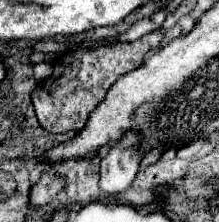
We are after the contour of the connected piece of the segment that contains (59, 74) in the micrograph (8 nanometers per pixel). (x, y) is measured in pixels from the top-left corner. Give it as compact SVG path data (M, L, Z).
M155 30L133 42L117 42L113 46L99 46L93 50L73 50L57 56L53 64L53 74L45 78L31 94L39 124L54 134L80 131L85 126L89 114L99 106L107 90L115 84L115 80L121 74L139 68L143 64L145 54L157 48L161 40L163 32Z

